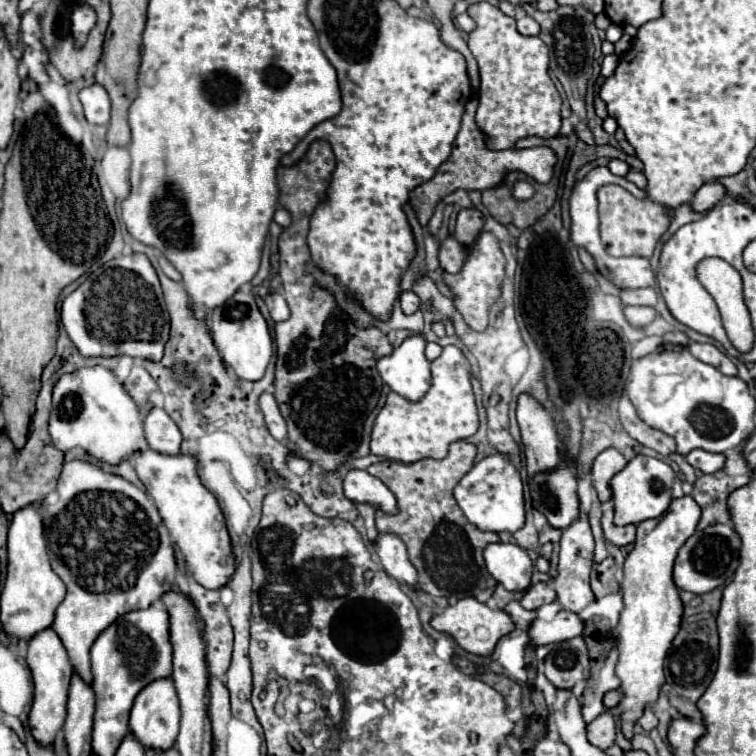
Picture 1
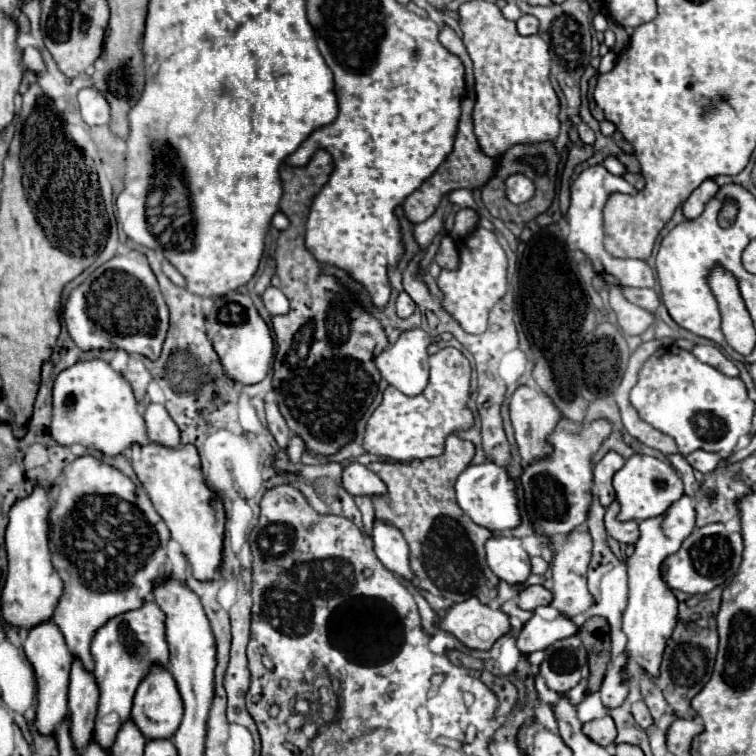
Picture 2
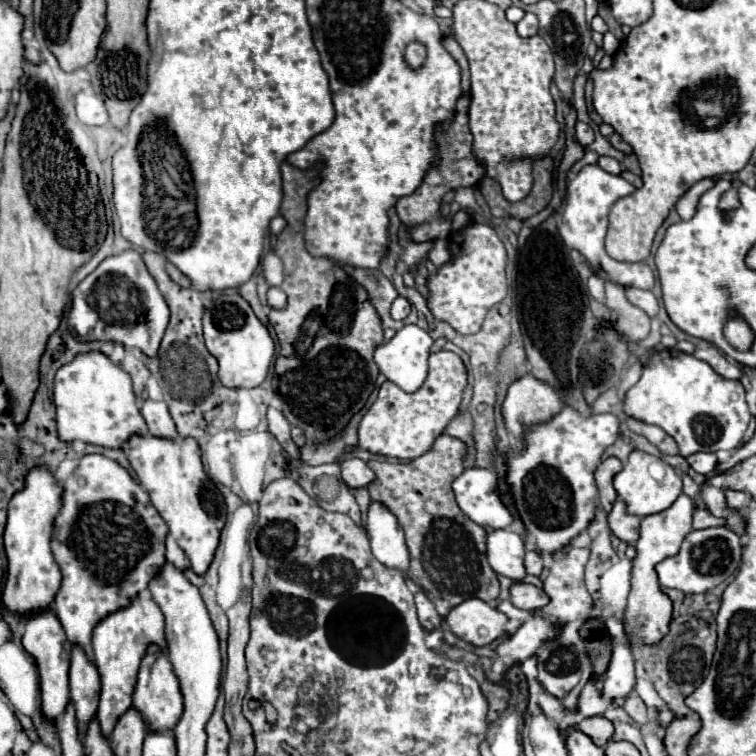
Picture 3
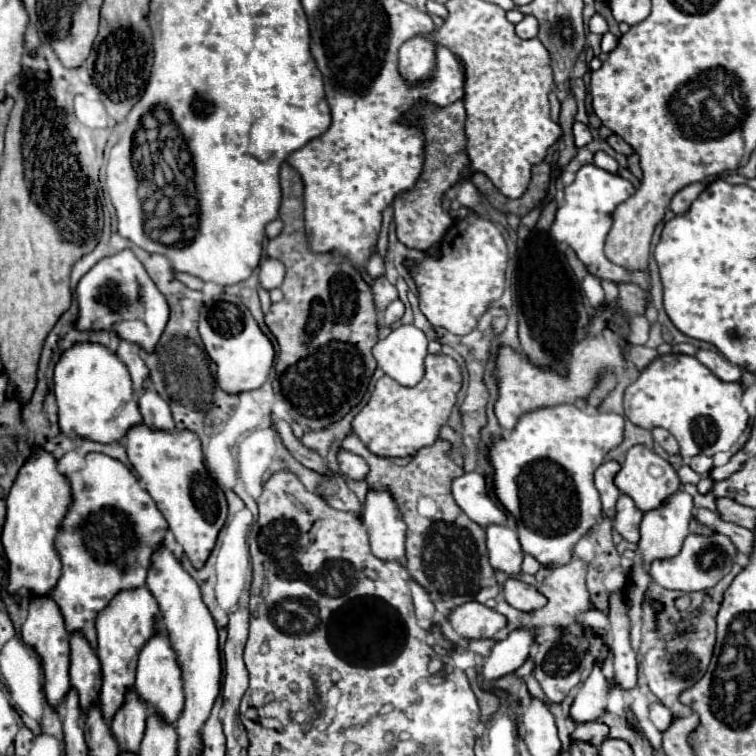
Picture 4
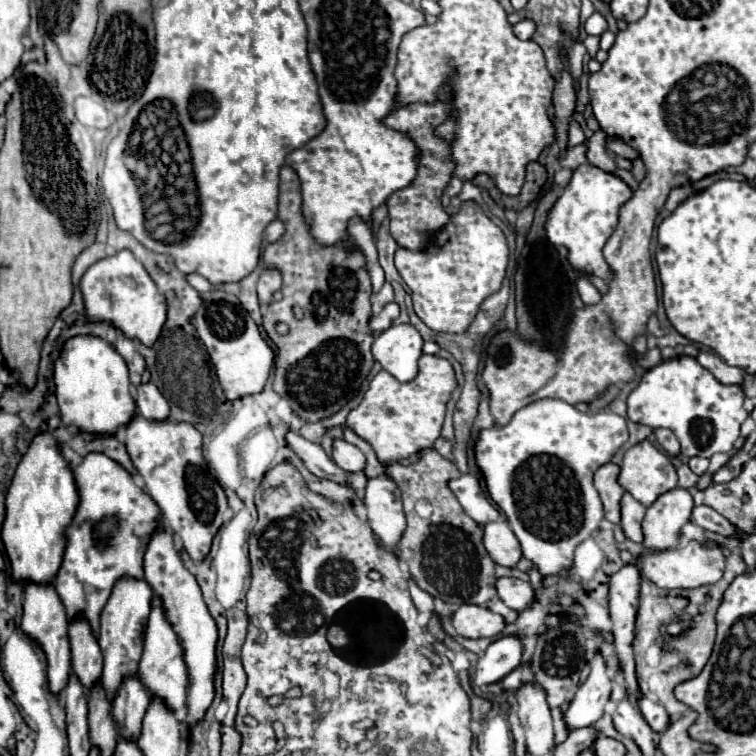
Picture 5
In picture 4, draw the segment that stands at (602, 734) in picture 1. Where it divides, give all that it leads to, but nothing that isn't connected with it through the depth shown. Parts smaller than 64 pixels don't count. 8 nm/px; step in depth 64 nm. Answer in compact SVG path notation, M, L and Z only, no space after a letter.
M582 722L582 724L576 724L574 732L572 732L572 740L584 740L584 742L590 742L594 744L596 748L602 746L602 742L608 738L608 724L604 722Z

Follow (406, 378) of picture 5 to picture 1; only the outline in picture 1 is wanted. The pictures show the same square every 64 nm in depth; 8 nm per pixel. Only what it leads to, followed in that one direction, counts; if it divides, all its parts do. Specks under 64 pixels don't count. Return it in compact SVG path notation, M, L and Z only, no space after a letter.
M422 336L406 338L390 356L378 360L378 374L392 392L410 402L420 402L432 386L430 362L424 356L426 340Z

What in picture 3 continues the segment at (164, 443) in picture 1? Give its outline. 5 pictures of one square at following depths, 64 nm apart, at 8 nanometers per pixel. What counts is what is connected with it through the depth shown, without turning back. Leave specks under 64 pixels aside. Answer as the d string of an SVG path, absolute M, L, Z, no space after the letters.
M146 400L142 404L142 416L144 416L144 420L146 420L148 430L150 430L152 436L156 436L156 438L168 438L168 440L178 438L174 420L170 418L168 406L164 402Z

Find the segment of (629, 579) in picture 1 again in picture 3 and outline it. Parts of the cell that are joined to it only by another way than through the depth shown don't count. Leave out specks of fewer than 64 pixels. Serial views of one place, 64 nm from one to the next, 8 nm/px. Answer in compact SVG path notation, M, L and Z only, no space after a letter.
M686 494L664 512L652 514L642 520L640 524L640 540L636 542L636 558L632 560L632 590L628 596L628 608L624 614L624 628L626 634L632 634L638 644L658 644L670 632L672 620L672 600L668 594L662 592L658 582L656 564L668 556L678 554L680 542L692 532L692 514L694 514L694 500Z

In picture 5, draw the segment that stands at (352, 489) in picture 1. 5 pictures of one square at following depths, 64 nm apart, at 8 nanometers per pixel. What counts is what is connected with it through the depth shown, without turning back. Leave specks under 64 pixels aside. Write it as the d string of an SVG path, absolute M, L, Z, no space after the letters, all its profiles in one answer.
M336 440L334 442L334 454L332 454L334 462L346 470L346 472L362 472L366 466L366 458L364 454L360 454L360 450L344 440Z

